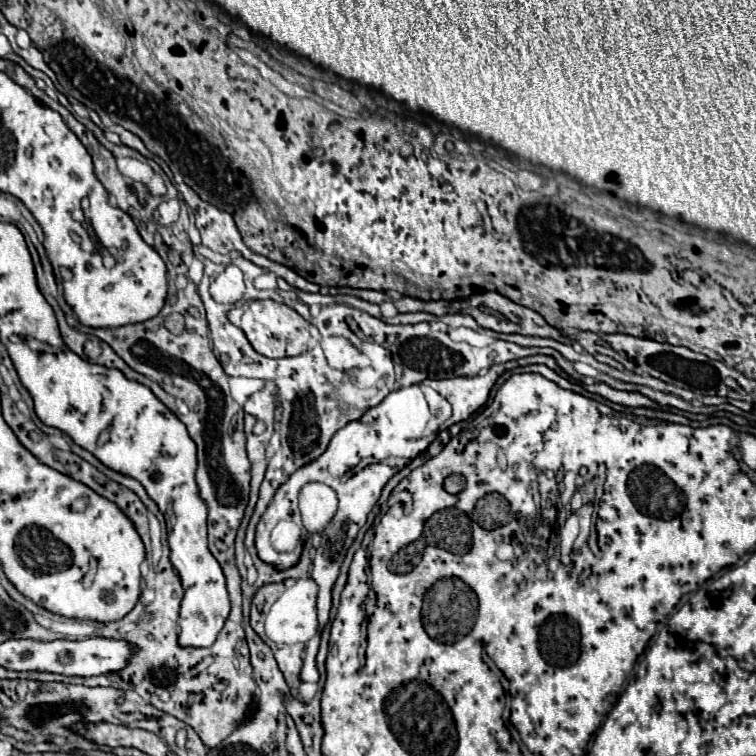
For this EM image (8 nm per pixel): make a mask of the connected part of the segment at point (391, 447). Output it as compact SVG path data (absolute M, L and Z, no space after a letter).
M397 391L389 393L377 407L371 407L361 419L347 423L343 429L339 429L331 443L327 445L325 453L319 455L315 461L305 463L303 467L299 467L273 495L267 511L263 513L261 521L257 523L255 535L255 547L258 557L265 563L271 563L279 569L285 569L287 565L295 565L299 559L301 549L295 549L291 553L279 553L273 549L269 535L273 531L273 527L281 521L281 519L291 519L299 525L301 518L300 511L297 509L297 493L299 489L309 482L324 483L336 491L338 497L338 508L349 509L349 519L351 519L351 541L357 537L359 529L365 525L367 515L371 513L373 505L379 501L381 491L385 487L385 483L399 471L399 467L395 469L395 465L389 465L389 457L403 457L403 459L413 459L417 453L421 453L425 449L423 439L407 439L407 433L401 433L399 427L393 425L393 411L395 411L395 401L397 401Z

